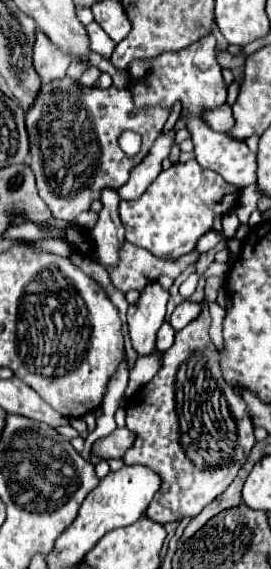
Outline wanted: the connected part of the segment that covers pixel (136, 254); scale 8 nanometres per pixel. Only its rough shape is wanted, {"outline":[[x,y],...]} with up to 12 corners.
{"outline":[[128,241],[116,267],[112,285],[142,291],[168,275],[176,279],[200,259],[194,249],[174,261],[160,259]]}

